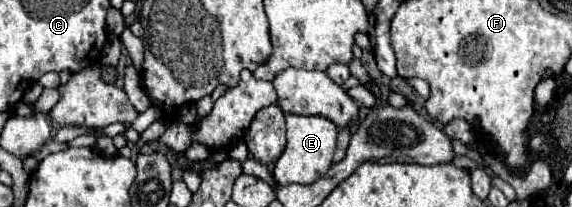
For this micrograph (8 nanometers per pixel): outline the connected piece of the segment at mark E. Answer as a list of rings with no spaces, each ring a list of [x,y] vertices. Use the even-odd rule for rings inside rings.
[[[286,116],[286,134],[288,144],[274,166],[274,180],[278,184],[312,184],[316,178],[326,174],[332,164],[332,154],[336,146],[338,126],[324,116]]]

